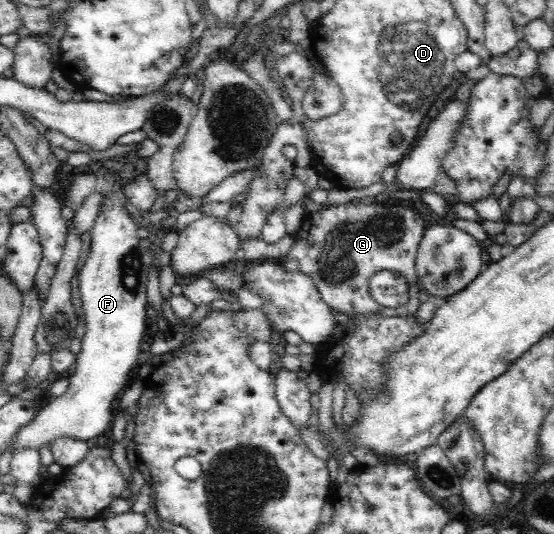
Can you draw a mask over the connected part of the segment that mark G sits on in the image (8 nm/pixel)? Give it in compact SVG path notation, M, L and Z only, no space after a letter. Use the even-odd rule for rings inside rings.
M412 194L400 200L400 204L386 202L385 197L374 202L324 206L318 211L306 212L300 228L292 235L292 246L284 262L289 259L298 262L298 271L316 285L322 301L349 318L410 316L421 304L418 293L422 285L417 277L415 258L426 230L426 222L416 211L416 196ZM378 270L390 270L407 280L409 299L405 305L386 308L370 298L368 278Z

